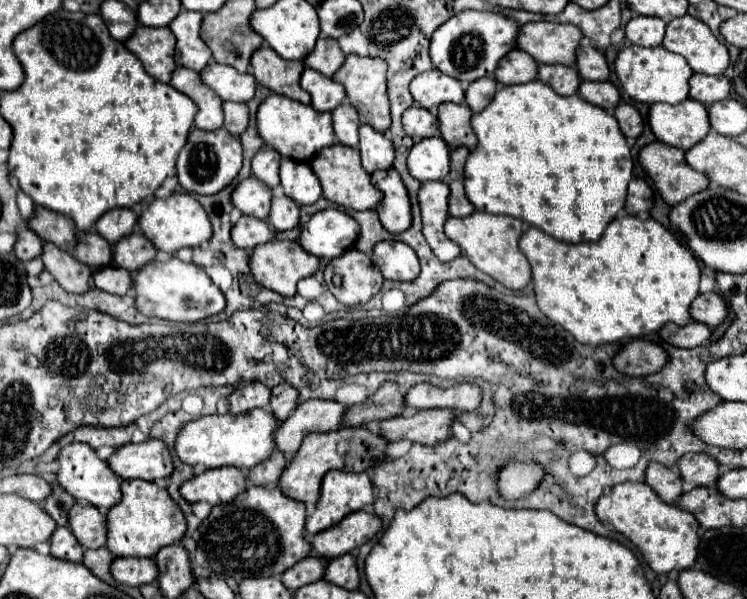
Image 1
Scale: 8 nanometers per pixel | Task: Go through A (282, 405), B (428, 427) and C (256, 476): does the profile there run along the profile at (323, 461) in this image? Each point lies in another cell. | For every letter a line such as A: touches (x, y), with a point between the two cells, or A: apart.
A: apart
B: touches (383, 437)
C: touches (281, 474)

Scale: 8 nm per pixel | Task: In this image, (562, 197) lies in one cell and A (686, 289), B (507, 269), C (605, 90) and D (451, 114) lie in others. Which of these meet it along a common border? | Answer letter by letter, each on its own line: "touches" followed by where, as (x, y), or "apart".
A: touches (571, 242)
B: touches (503, 214)
C: touches (593, 104)
D: touches (474, 132)

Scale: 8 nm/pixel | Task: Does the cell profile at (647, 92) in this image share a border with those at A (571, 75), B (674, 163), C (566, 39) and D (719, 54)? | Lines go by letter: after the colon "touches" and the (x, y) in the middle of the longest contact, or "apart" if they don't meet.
A: apart
B: apart
C: apart
D: touches (679, 55)

